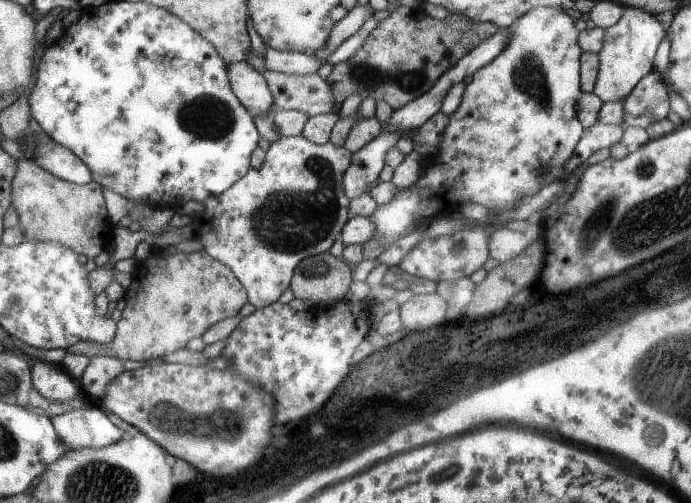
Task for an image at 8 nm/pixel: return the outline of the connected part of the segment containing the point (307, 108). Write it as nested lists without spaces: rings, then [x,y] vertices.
[[[250,46],[249,50],[245,53],[243,61],[264,75],[277,110],[295,109],[304,112],[308,117],[312,117],[321,113],[329,113],[334,107],[332,90],[328,82],[325,82],[325,79],[321,79],[317,73],[299,75],[269,71],[265,69],[265,57],[255,54]]]

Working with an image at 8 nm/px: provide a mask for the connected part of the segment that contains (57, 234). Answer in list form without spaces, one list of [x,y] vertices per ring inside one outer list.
[[[29,157],[25,160],[20,160],[19,164],[20,170],[16,174],[16,177],[14,178],[14,187],[13,187],[13,194],[12,194],[12,206],[17,209],[17,212],[19,213],[20,218],[20,224],[21,230],[23,231],[23,234],[25,235],[25,238],[27,241],[32,241],[33,239],[37,239],[38,241],[47,241],[47,242],[56,242],[56,244],[60,244],[61,246],[70,248],[77,254],[83,254],[83,256],[86,256],[86,260],[95,260],[96,256],[101,252],[102,250],[105,250],[107,246],[112,242],[111,241],[111,230],[112,227],[111,224],[109,224],[109,220],[107,219],[106,212],[105,212],[105,206],[103,202],[103,188],[102,186],[99,186],[96,182],[89,181],[85,184],[77,184],[72,183],[69,181],[61,180],[60,178],[54,177],[49,171],[45,172],[36,162],[33,160],[32,157]]]

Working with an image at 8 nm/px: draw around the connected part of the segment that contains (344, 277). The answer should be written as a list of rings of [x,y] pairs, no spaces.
[[[327,250],[312,257],[305,257],[299,262],[291,276],[291,284],[288,288],[295,298],[310,300],[313,306],[317,306],[344,299],[350,282],[350,268],[346,262],[339,257],[333,257]]]

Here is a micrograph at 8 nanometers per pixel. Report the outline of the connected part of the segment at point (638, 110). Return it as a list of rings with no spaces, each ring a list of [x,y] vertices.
[[[651,70],[626,96],[622,126],[645,128],[653,121],[666,118],[668,113],[668,90],[659,74]]]

